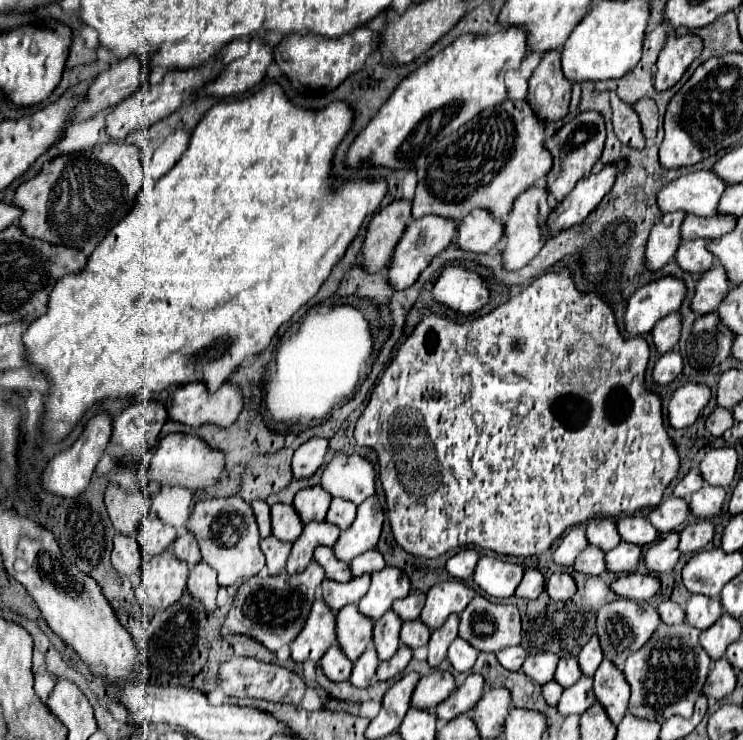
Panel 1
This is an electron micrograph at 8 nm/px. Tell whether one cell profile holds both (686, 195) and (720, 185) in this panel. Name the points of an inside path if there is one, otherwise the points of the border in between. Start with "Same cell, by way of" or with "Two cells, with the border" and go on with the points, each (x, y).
Same cell, by way of (686, 190)

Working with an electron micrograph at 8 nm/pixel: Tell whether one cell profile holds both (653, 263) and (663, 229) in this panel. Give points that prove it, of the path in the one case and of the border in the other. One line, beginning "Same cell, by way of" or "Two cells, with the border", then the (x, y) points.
Same cell, by way of (656, 246)

